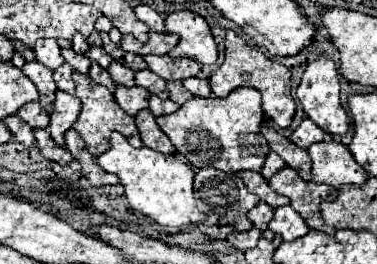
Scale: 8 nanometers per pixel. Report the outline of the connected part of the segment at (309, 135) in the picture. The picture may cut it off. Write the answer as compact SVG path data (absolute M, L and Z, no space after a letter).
M308 117L290 135L290 141L302 149L308 149L312 143L318 143L322 139L324 139L324 131L314 121L310 121Z

